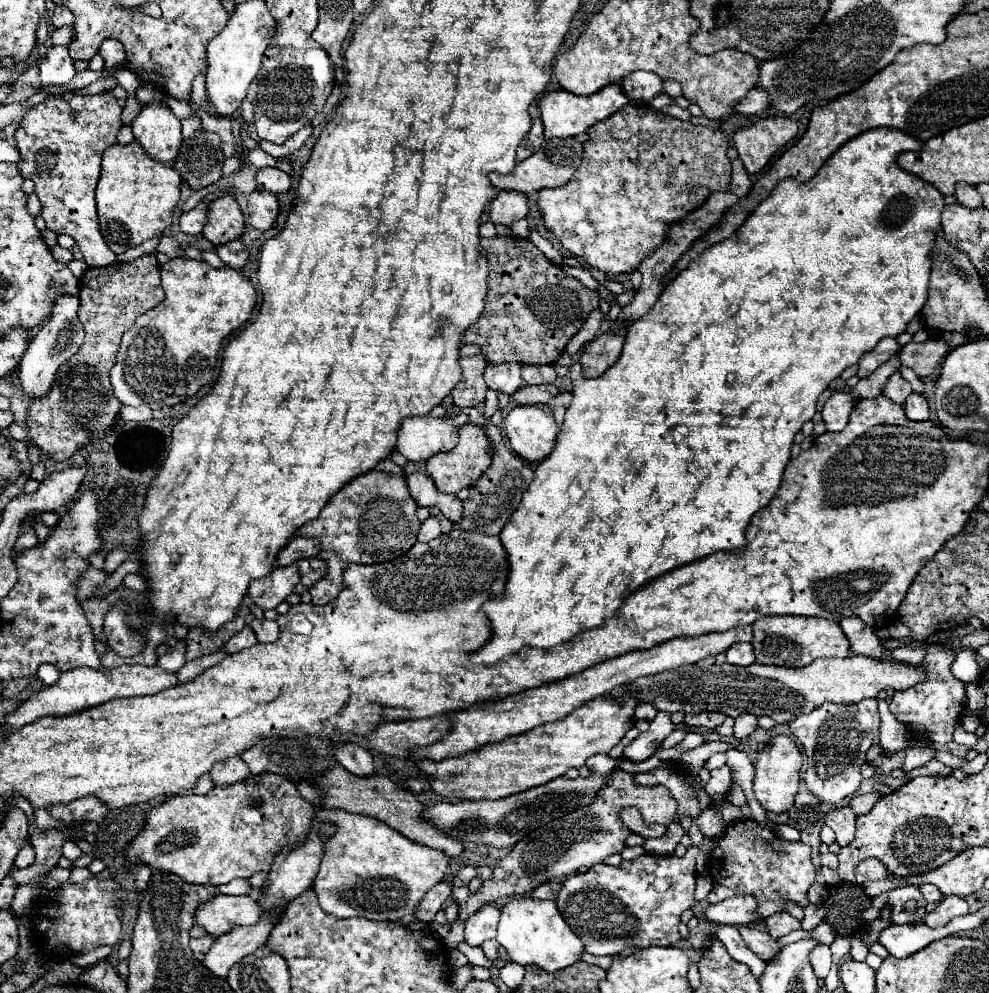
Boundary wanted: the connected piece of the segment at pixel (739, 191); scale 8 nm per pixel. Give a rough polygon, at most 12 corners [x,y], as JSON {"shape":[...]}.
{"shape":[[740,159],[732,161],[730,191],[746,197],[752,181]]}

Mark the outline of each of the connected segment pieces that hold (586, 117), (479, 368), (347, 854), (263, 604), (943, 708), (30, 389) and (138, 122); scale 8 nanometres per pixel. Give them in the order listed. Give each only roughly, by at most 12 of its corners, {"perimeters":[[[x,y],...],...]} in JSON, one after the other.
{"perimeters":[[[620,83],[538,101],[544,137],[574,137],[626,103]],[[460,357],[462,377],[452,389],[458,409],[484,403],[486,361]],[[332,809],[312,887],[340,919],[412,915],[444,851]],[[296,565],[274,567],[250,583],[260,609],[276,609],[298,583]],[[928,653],[928,683],[896,691],[894,717],[952,741],[966,687],[954,657]],[[60,293],[20,361],[28,397],[40,397],[82,345],[80,299]],[[144,105],[136,141],[158,163],[176,165],[180,119],[166,105]]]}

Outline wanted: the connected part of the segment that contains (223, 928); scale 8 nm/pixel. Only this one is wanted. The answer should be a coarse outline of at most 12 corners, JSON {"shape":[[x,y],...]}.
{"shape":[[214,895],[194,923],[212,939],[262,915],[250,895]]}

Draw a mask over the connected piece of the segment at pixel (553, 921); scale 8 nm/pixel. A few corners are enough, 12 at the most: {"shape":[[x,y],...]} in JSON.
{"shape":[[514,897],[496,939],[514,963],[552,973],[582,941],[556,903]]}

